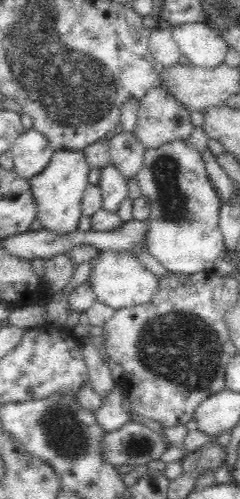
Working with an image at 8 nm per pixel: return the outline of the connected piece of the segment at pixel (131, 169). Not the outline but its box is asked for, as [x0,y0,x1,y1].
[109,132,144,177]

